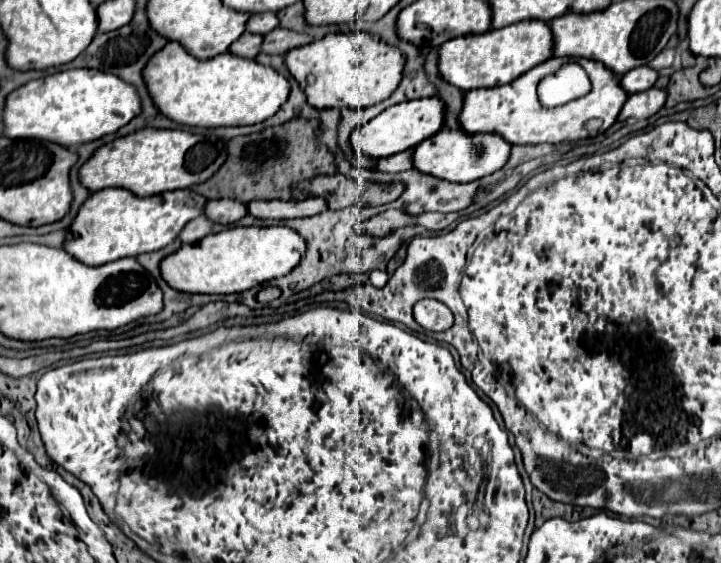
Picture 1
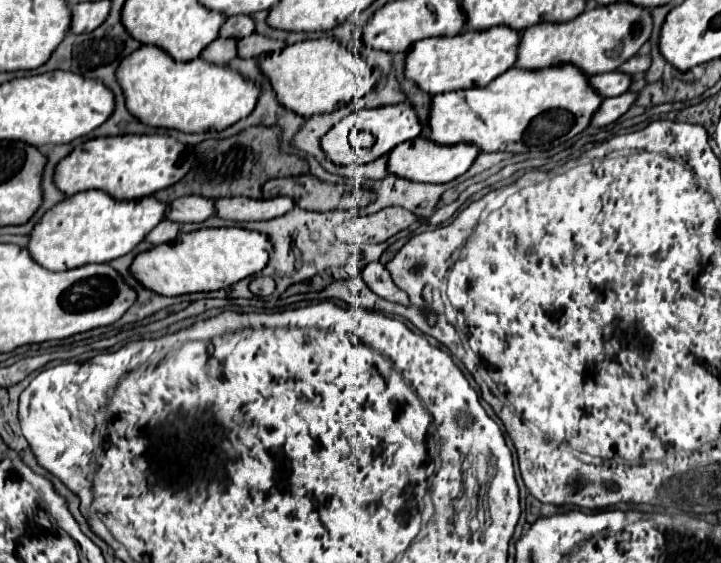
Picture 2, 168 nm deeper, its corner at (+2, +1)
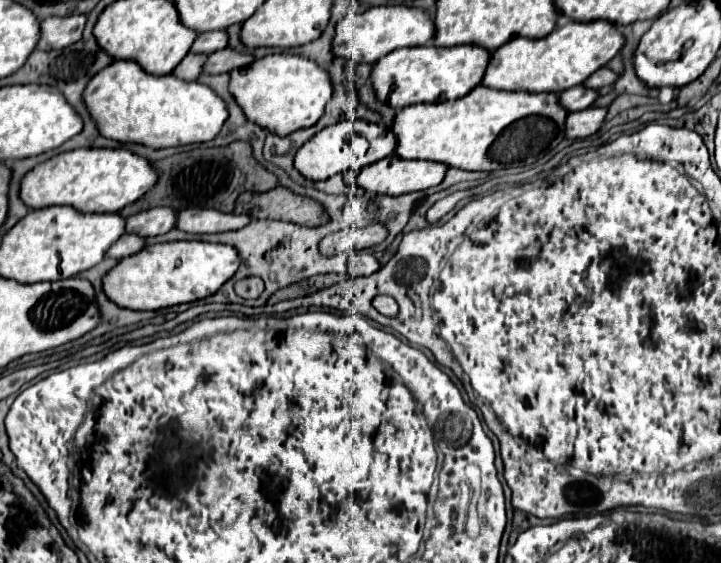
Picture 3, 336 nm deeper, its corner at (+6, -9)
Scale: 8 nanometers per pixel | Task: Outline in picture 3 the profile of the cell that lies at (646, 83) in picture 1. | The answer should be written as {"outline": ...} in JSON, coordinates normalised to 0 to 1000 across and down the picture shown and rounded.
{"outline":[[[796,153],[791,160],[782,160],[777,167],[777,181],[782,192],[788,192],[791,199],[799,199],[799,195],[813,195],[818,192],[827,178],[829,178],[829,160],[818,160],[813,153]]]}

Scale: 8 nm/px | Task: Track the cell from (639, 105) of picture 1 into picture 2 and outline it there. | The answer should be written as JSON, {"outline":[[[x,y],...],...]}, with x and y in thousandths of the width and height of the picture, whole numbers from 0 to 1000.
{"outline":[[[865,163],[863,171],[852,171],[852,174],[838,174],[832,192],[827,195],[827,202],[818,213],[818,224],[843,224],[852,213],[857,213],[877,185],[879,185],[882,167],[879,163]]]}

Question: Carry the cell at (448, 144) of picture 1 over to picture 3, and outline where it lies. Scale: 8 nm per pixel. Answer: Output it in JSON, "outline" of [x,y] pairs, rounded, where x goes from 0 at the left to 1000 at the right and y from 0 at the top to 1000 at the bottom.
{"outline":[[[535,277],[524,288],[519,288],[516,295],[502,298],[499,306],[483,306],[483,320],[485,327],[521,341],[521,345],[538,345],[538,348],[555,348],[555,345],[566,345],[566,341],[577,341],[577,337],[594,337],[607,330],[616,313],[621,306],[621,295],[613,288],[569,288],[560,281],[546,281],[546,277]]]}

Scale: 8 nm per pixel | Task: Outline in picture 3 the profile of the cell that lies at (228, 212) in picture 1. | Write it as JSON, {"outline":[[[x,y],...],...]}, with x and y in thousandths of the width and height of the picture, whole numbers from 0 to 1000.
{"outline":[[[208,369],[189,384],[180,384],[175,394],[175,412],[191,419],[219,419],[230,416],[247,398],[247,377],[239,369]]]}

